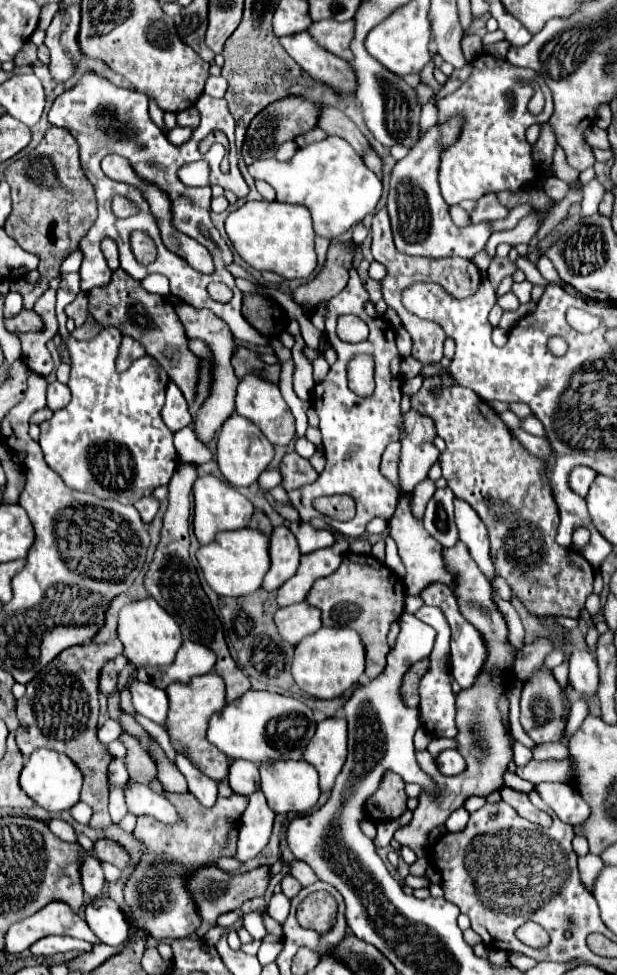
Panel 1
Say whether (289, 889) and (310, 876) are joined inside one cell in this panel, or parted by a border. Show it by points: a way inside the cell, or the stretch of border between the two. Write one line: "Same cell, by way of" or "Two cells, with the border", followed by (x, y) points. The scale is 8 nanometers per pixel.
Two cells, with the border (287, 871), (303, 887)

